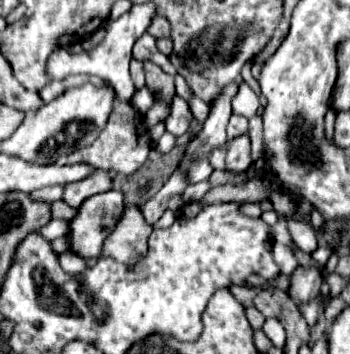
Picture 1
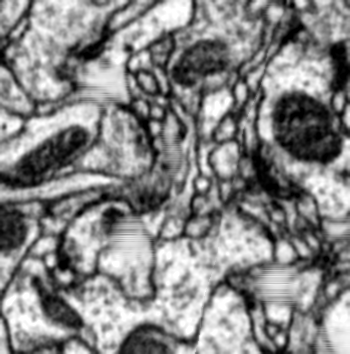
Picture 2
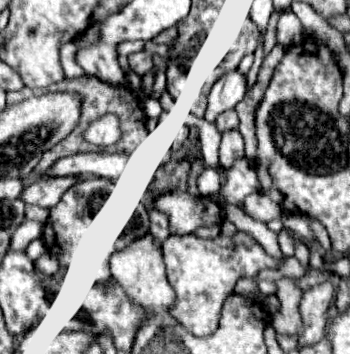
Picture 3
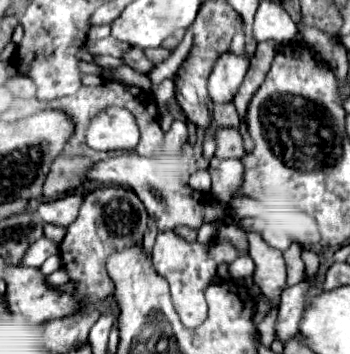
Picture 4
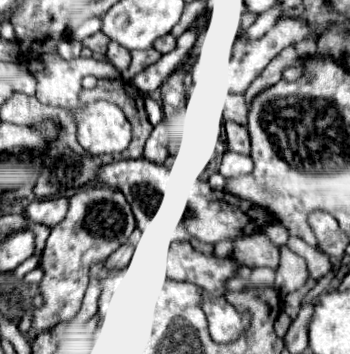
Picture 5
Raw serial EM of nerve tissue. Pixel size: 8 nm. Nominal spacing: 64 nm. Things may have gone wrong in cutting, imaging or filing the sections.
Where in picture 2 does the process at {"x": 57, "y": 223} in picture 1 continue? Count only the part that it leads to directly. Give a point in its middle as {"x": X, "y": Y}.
{"x": 46, "y": 244}

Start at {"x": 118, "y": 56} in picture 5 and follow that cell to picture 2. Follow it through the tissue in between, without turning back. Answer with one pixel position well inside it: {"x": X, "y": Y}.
{"x": 147, "y": 81}

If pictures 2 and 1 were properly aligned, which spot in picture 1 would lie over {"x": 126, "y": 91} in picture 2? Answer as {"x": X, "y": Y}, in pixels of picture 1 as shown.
{"x": 130, "y": 81}

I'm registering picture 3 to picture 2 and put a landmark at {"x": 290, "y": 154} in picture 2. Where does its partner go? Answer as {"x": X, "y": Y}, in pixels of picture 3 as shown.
{"x": 297, "y": 167}

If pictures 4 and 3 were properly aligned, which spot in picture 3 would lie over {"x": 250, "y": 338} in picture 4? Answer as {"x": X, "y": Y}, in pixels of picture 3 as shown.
{"x": 267, "y": 351}

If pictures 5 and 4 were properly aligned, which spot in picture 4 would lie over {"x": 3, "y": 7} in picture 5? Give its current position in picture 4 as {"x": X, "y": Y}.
{"x": 15, "y": 12}

